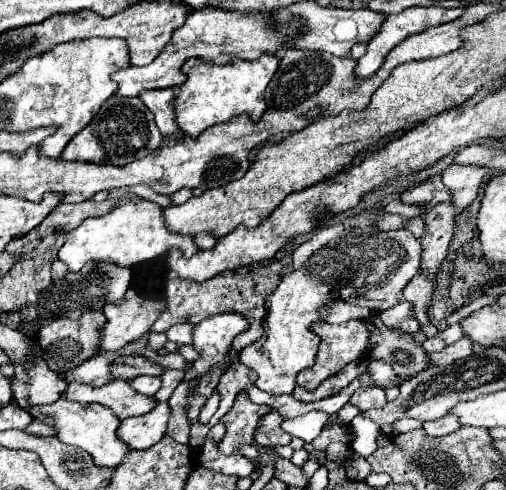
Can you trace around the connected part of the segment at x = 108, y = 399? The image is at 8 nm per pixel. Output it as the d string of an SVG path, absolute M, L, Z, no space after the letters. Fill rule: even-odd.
M113 380L101 388L87 386L87 384L69 384L63 392L63 398L75 402L99 402L113 410L113 414L123 420L129 416L143 416L155 408L155 400L143 396L129 388L129 382Z

